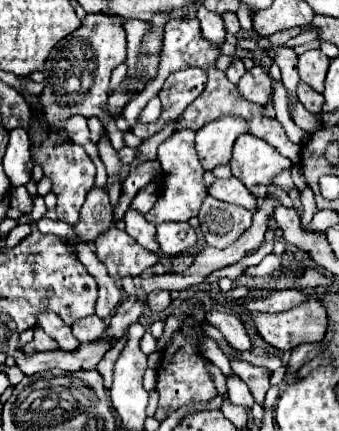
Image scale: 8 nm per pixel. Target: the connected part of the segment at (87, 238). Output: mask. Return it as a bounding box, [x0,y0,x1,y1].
[73,188,113,242]

